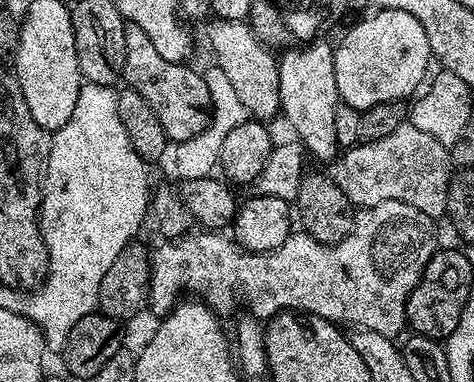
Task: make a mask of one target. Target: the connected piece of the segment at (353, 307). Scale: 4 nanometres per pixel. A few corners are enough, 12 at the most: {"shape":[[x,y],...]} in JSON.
{"shape":[[399,200],[333,246],[162,241],[148,309],[314,314],[397,336],[438,223]]}

